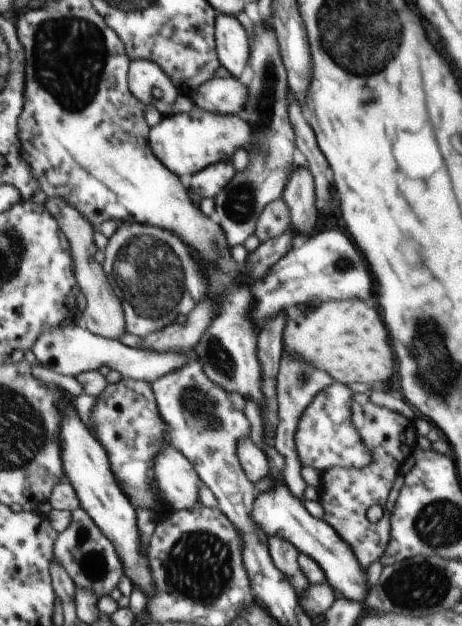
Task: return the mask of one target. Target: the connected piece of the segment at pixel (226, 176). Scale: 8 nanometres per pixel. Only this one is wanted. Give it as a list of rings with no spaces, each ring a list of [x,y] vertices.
[[[230,160],[208,165],[206,169],[202,169],[190,177],[188,190],[200,199],[213,199],[228,186],[230,180],[236,175],[232,168],[234,167]]]

